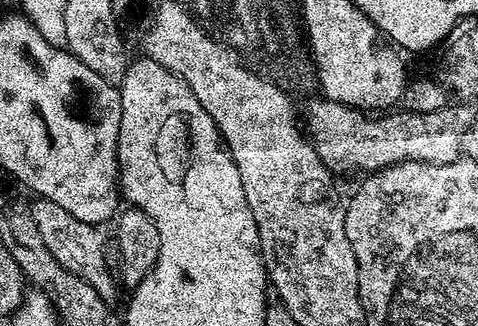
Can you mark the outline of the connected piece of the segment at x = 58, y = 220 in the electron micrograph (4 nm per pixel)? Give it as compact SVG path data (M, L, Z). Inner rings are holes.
M40 198L31 205L32 217L38 226L38 234L42 234L42 242L46 242L46 250L54 254L56 261L66 270L70 270L78 278L82 278L98 292L103 300L115 301L116 288L118 289L118 280L108 269L108 260L104 257L104 248L100 245L100 236L95 227L86 222L78 222L74 214L62 210L54 202Z

